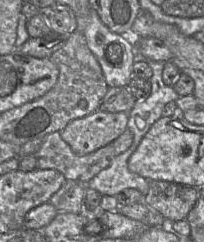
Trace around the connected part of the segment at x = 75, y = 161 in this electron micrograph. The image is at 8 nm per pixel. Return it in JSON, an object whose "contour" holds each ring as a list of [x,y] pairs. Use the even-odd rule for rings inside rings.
{"contour":[[[127,128],[117,139],[106,146],[86,155],[78,155],[62,139],[60,132],[56,131],[44,138],[40,150],[34,155],[37,157],[37,168],[55,169],[61,172],[67,180],[81,181],[87,184],[100,171],[107,168],[116,156],[126,151],[132,142],[133,134]]]}

